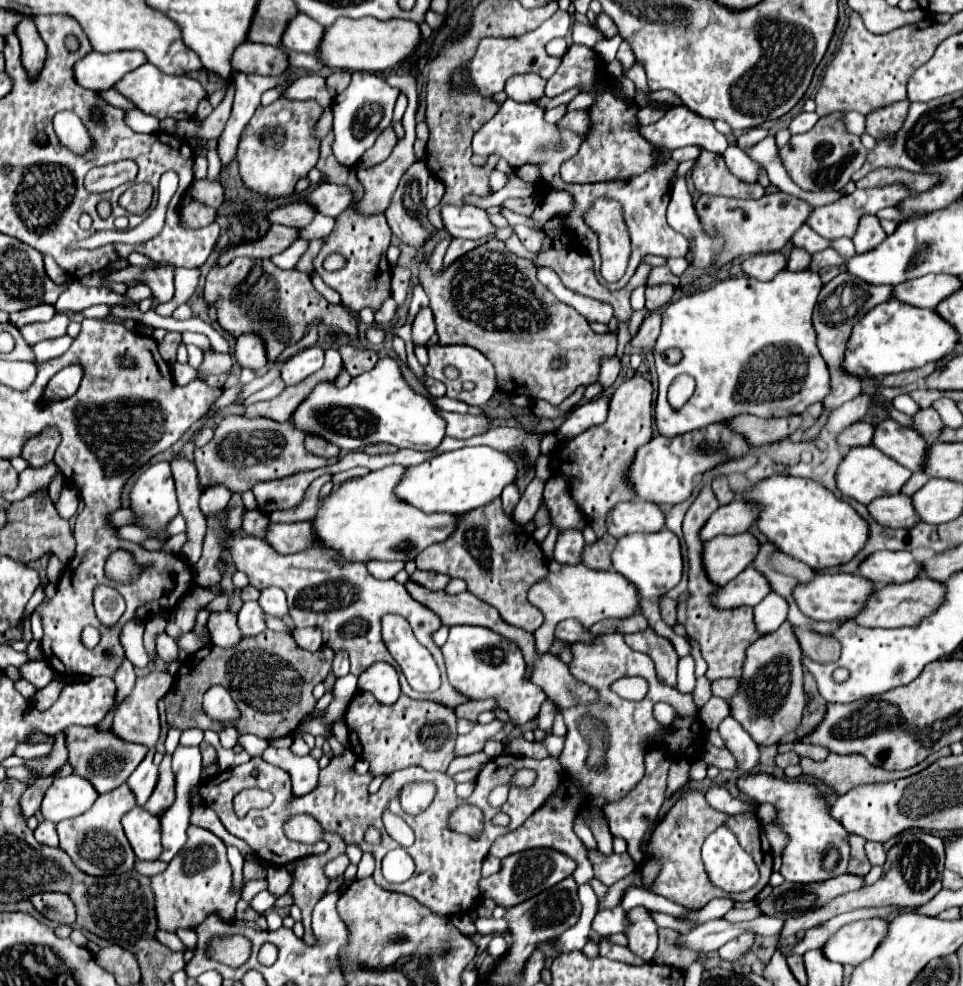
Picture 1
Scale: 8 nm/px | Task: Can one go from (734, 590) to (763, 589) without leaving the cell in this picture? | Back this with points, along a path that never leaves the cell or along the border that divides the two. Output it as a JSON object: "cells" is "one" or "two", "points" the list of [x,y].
{"cells":"one","points":[[748,590]]}

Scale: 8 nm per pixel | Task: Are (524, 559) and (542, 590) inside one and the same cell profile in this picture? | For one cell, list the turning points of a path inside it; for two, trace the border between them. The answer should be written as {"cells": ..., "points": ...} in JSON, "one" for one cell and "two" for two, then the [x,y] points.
{"cells":"two","points":[[538,609],[530,604],[528,592],[530,586],[534,585],[534,582],[541,581],[542,578],[546,577],[548,561]]}

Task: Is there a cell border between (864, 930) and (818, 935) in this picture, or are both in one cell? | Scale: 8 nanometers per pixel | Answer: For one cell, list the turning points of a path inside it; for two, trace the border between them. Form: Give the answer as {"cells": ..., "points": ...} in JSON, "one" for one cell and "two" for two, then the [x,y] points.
{"cells":"two","points":[[821,949],[827,942],[827,939],[843,925],[858,920],[883,918]]}

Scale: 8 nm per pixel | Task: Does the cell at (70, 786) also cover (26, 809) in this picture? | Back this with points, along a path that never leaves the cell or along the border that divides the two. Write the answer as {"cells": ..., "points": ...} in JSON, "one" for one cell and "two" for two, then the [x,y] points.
{"cells":"two","points":[[39,815],[42,794],[45,794],[45,791],[51,786],[51,783],[53,783],[53,781],[57,778]]}

